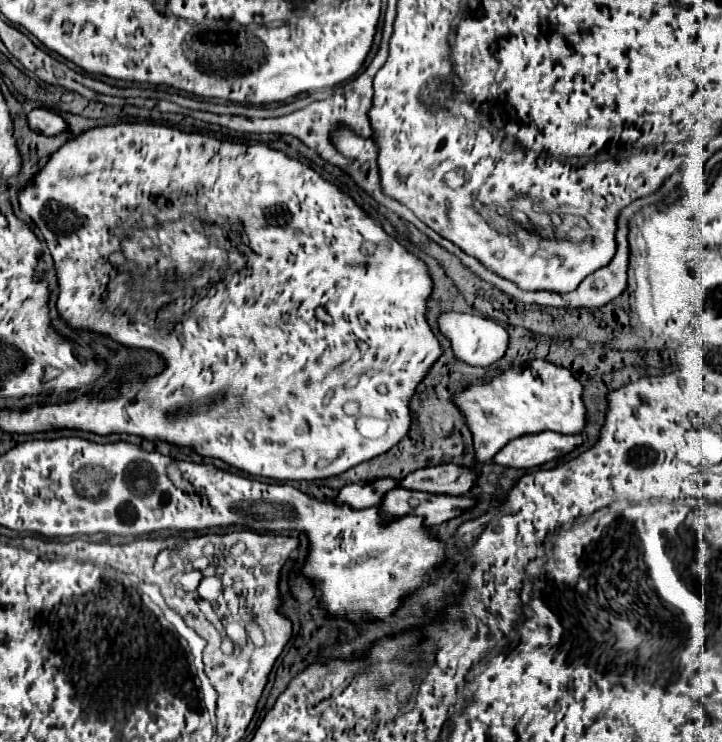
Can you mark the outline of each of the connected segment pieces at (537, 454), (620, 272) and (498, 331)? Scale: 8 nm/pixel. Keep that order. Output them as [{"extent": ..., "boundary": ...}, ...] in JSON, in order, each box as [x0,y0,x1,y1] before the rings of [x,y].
[{"extent":[492,432,586,468],"boundary":[[[540,432],[534,436],[522,436],[512,440],[502,448],[492,462],[510,468],[536,468],[546,462],[552,462],[586,442],[586,436],[566,436],[556,432]]]},{"extent":[462,198,646,308],"boundary":[[[644,198],[644,200],[636,200],[632,206],[624,208],[624,210],[620,212],[620,216],[618,216],[618,232],[616,232],[616,238],[618,238],[618,240],[616,240],[616,242],[618,242],[618,250],[616,250],[616,256],[612,258],[612,262],[610,262],[608,266],[604,266],[604,268],[592,272],[590,276],[586,276],[586,278],[582,280],[582,284],[580,284],[574,292],[568,292],[568,294],[554,294],[554,292],[528,292],[528,290],[518,288],[514,282],[510,282],[510,280],[506,280],[506,278],[502,278],[502,276],[498,278],[498,274],[494,274],[492,270],[488,270],[488,268],[486,268],[484,264],[480,264],[480,260],[476,260],[474,256],[466,256],[466,258],[462,260],[462,264],[464,264],[466,268],[470,268],[476,276],[480,276],[482,280],[486,280],[486,282],[498,286],[500,290],[508,290],[510,296],[514,296],[516,300],[526,302],[526,304],[568,306],[568,308],[576,308],[576,306],[584,306],[584,308],[604,306],[606,302],[610,302],[610,300],[614,300],[616,296],[620,296],[620,294],[624,292],[624,288],[626,288],[626,268],[628,268],[628,240],[626,240],[626,236],[628,236],[628,218],[630,218],[638,208],[640,208],[640,204],[646,204],[646,198]]]},{"extent":[438,312,510,368],"boundary":[[[446,312],[446,314],[440,316],[438,324],[440,324],[442,334],[446,338],[450,338],[454,354],[460,360],[464,360],[464,362],[468,362],[472,366],[484,366],[484,368],[492,366],[498,360],[502,360],[506,356],[506,352],[508,352],[508,346],[510,346],[508,332],[490,318],[472,316],[472,314],[458,314],[458,312]]]}]

